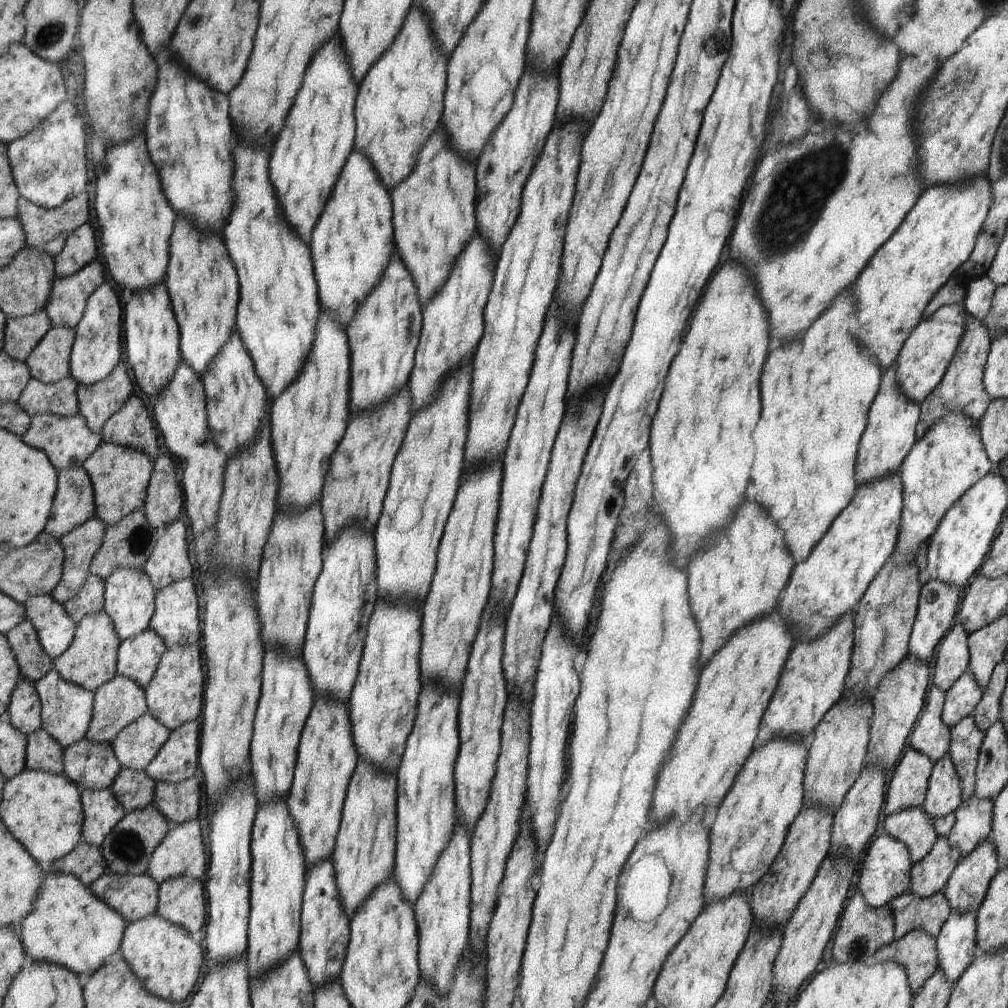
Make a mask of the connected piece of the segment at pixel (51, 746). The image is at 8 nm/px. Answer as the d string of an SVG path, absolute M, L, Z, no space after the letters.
M47 730L28 737L28 769L64 775L64 748Z

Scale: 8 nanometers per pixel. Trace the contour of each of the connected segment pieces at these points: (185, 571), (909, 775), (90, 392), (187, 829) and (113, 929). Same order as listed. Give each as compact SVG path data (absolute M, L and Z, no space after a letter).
M175 520L162 531L152 556L142 569L149 574L157 591L195 574L195 566L189 558L188 538L188 525L181 520Z
M909 747L894 767L885 787L883 814L890 815L909 807L920 807L933 763L924 754Z
M121 361L104 381L78 387L80 413L88 420L94 433L101 433L105 423L136 394L125 363Z
M200 818L173 825L164 843L153 854L148 874L161 885L173 876L193 876L206 880L207 854Z
M53 872L45 890L37 896L36 908L23 924L23 944L29 961L43 960L64 965L71 972L97 972L117 950L121 951L128 922L108 906L79 876Z

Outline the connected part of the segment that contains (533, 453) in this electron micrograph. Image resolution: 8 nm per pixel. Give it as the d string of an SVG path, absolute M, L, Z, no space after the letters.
M559 294L553 298L545 320L544 334L536 352L529 386L517 412L517 420L509 438L505 456L504 487L501 488L501 512L497 520L496 570L489 602L510 612L525 573L533 530L537 522L544 484L552 463L556 438L564 423L568 406L569 378L572 375L573 351L577 348L579 320L573 322Z

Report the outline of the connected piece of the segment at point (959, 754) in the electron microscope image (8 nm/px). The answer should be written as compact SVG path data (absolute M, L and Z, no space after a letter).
M971 716L950 729L947 754L958 776L963 801L973 795L977 753L983 737L984 732L976 727Z

